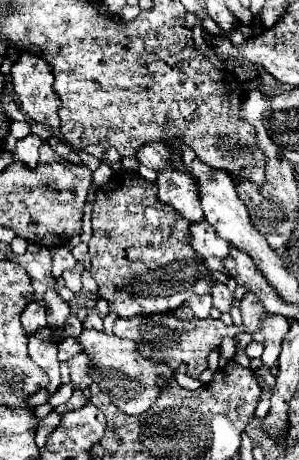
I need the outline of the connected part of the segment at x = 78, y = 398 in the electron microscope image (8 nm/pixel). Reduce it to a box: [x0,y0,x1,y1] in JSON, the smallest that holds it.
[54,389,88,413]

